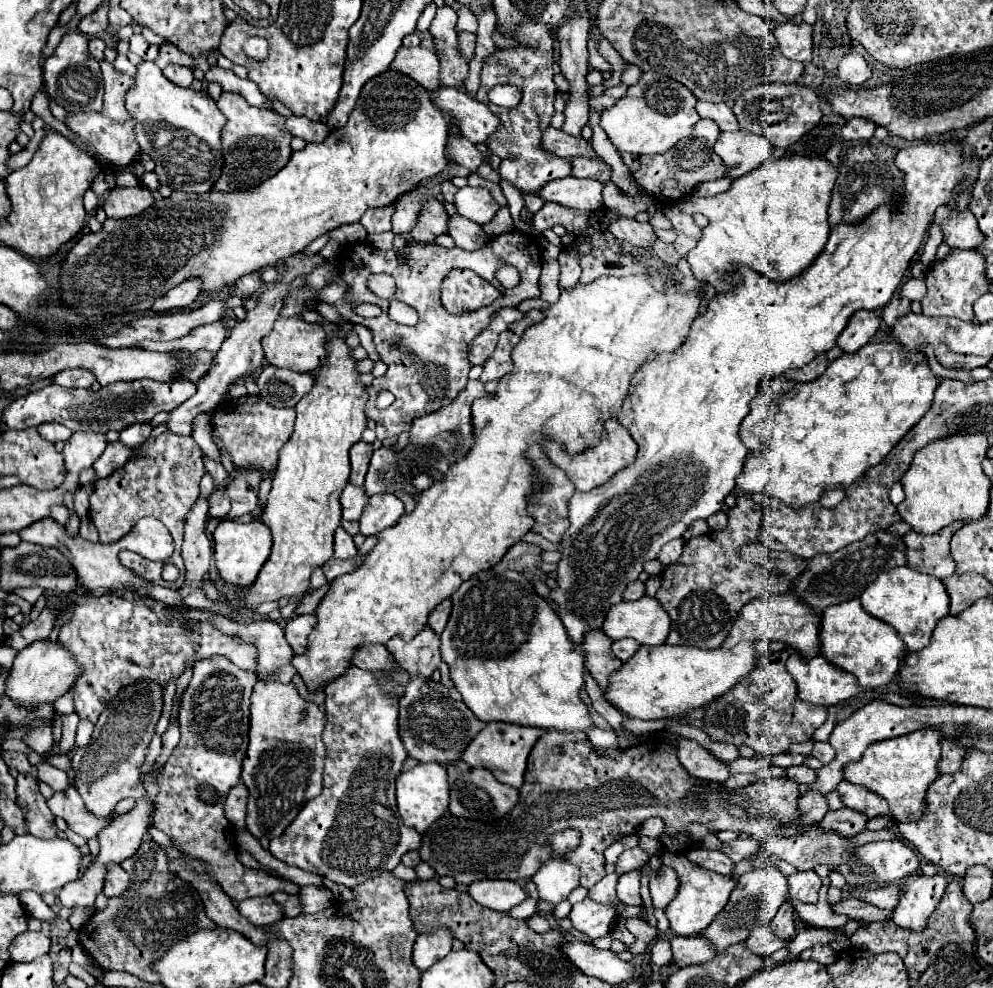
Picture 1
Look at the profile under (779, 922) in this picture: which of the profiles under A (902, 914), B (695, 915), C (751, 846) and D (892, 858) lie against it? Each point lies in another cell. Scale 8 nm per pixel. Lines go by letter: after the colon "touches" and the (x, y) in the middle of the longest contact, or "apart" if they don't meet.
A: apart
B: apart
C: apart
D: apart

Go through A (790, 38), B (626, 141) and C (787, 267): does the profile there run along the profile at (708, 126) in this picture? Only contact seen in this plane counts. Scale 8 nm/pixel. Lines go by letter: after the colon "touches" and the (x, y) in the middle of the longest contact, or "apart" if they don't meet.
A: apart
B: touches (673, 146)
C: touches (683, 198)

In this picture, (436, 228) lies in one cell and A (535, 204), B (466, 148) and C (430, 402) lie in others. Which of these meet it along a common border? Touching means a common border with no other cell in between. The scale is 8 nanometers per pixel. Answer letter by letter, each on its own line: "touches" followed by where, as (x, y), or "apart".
A: apart
B: apart
C: touches (421, 242)

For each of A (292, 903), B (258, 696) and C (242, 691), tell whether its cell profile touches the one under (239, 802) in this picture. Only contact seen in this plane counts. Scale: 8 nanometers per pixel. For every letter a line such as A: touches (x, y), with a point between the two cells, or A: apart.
A: apart
B: touches (246, 802)
C: touches (223, 807)

